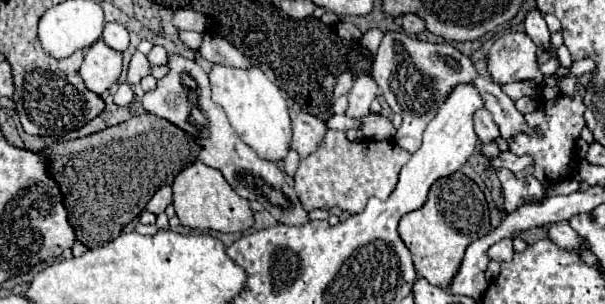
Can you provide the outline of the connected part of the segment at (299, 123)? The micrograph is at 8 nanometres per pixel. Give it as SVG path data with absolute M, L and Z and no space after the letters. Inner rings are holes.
M289 108L291 112L291 128L293 128L293 136L291 136L291 148L301 156L309 156L317 150L317 144L321 140L321 136L325 134L325 122L319 120L313 114L307 112L297 112L293 108Z

